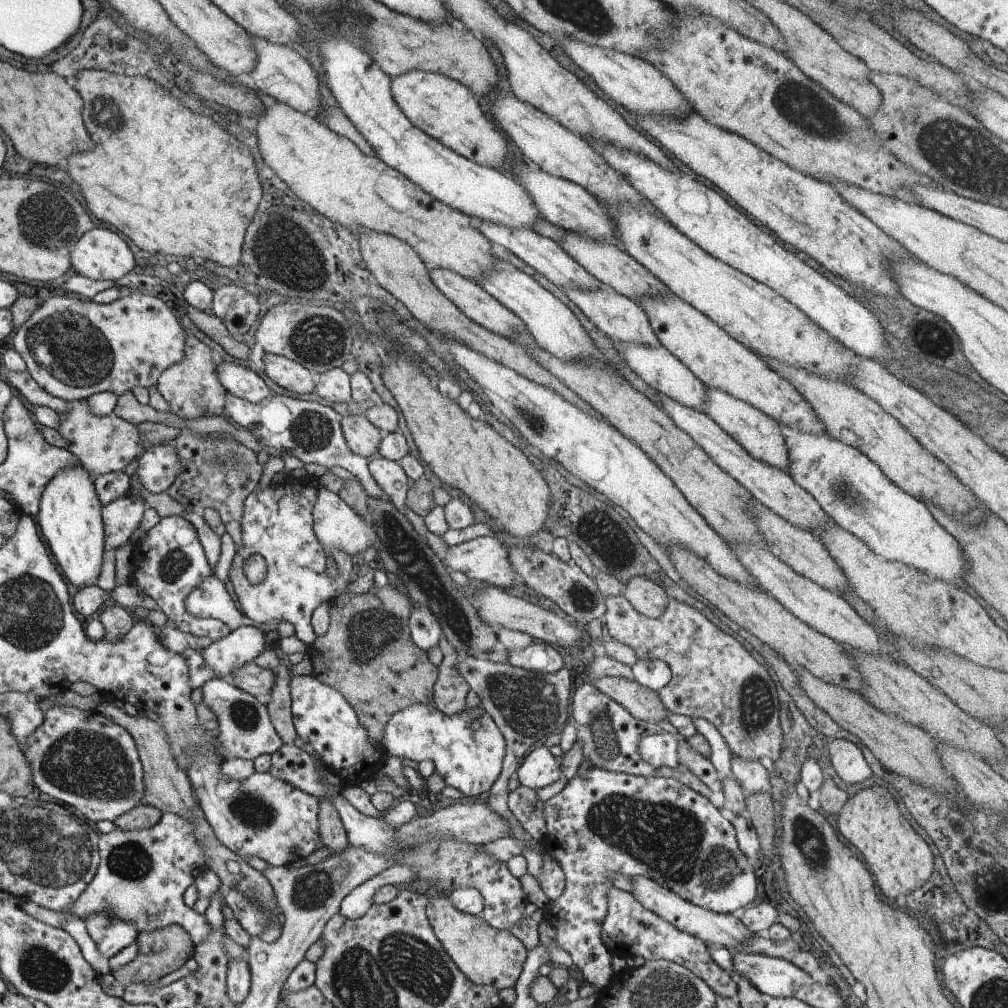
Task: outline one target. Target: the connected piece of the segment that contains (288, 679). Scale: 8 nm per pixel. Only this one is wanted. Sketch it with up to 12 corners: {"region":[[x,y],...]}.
{"region":[[275,669],[275,685],[264,701],[283,744],[293,743],[292,671]]}

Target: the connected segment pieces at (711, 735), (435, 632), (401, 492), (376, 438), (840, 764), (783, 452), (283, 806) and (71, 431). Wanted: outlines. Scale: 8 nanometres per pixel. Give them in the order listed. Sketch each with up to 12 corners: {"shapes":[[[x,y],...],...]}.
{"shapes":[[[690,717],[710,745],[709,759],[719,779],[734,777],[732,752],[718,729]],[[419,606],[410,619],[416,646],[426,652],[443,631],[434,613]],[[374,458],[370,472],[389,501],[405,514],[409,491],[399,461]],[[345,415],[349,448],[367,457],[379,451],[382,434],[369,417]],[[832,739],[830,762],[848,784],[874,775],[860,748]],[[707,387],[704,412],[752,458],[788,472],[778,421]],[[206,745],[186,772],[226,848],[272,867],[322,847],[318,800],[255,772],[221,773]],[[87,399],[68,402],[57,431],[94,476],[140,454],[137,425]]]}

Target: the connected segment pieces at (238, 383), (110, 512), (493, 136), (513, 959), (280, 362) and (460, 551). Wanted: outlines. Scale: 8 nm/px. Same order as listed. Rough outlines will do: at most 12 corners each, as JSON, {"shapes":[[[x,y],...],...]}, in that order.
{"shapes":[[[227,362],[217,368],[223,387],[258,404],[273,395],[262,378]],[[132,495],[103,509],[106,550],[130,542],[148,505]],[[392,78],[419,129],[500,171],[513,157],[483,102],[453,78]],[[430,896],[428,917],[456,966],[479,985],[517,983],[514,934]],[[266,352],[266,376],[294,394],[310,394],[316,377],[302,363]],[[496,537],[451,546],[444,562],[473,583],[521,581]]]}

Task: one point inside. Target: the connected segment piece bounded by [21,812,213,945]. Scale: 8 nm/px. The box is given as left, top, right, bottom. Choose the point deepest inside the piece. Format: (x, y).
(144, 874)

